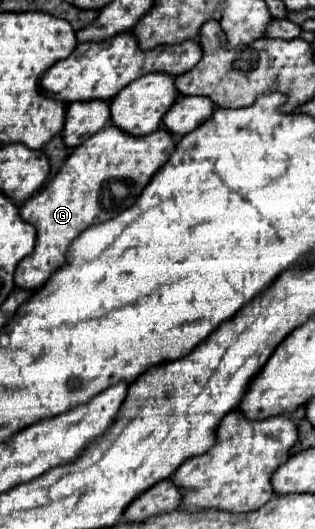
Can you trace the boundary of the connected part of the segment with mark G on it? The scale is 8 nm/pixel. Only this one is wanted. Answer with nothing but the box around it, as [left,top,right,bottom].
[16,125,176,291]

